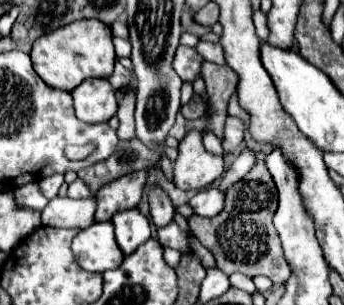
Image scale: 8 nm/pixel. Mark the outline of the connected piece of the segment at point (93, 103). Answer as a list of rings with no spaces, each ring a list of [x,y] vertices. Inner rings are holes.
[[[85,79],[71,91],[75,115],[85,123],[105,123],[117,113],[115,89],[107,79]]]

